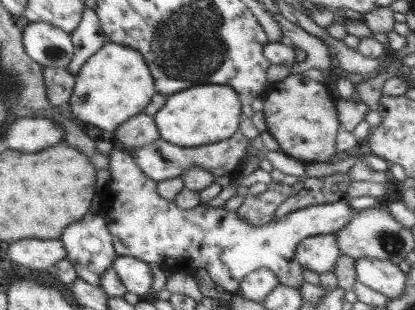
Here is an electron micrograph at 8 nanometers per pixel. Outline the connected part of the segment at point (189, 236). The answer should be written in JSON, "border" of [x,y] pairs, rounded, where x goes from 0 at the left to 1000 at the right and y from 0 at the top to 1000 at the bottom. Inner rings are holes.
{"border":[[[280,468],[258,503],[267,555],[267,674],[246,694],[270,758],[280,819],[393,858],[402,826],[434,832],[455,861],[499,871],[520,923],[561,948],[607,877],[631,865],[663,881],[672,916],[720,935],[735,913],[733,865],[713,835],[720,784],[735,765],[817,752],[863,687],[824,642],[716,674],[687,700],[658,703],[648,719],[619,729],[581,713],[569,684],[542,674],[542,665],[494,668],[482,658],[446,681],[419,648],[383,629],[378,587],[354,571],[320,503],[296,494],[292,471]]]}

